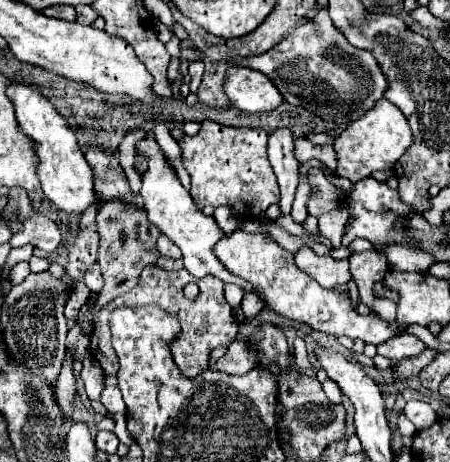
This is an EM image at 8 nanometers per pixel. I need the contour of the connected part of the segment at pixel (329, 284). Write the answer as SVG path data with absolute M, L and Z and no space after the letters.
M308 246L296 252L296 264L300 270L310 274L322 288L334 288L346 284L351 279L348 259L334 260L314 254Z

